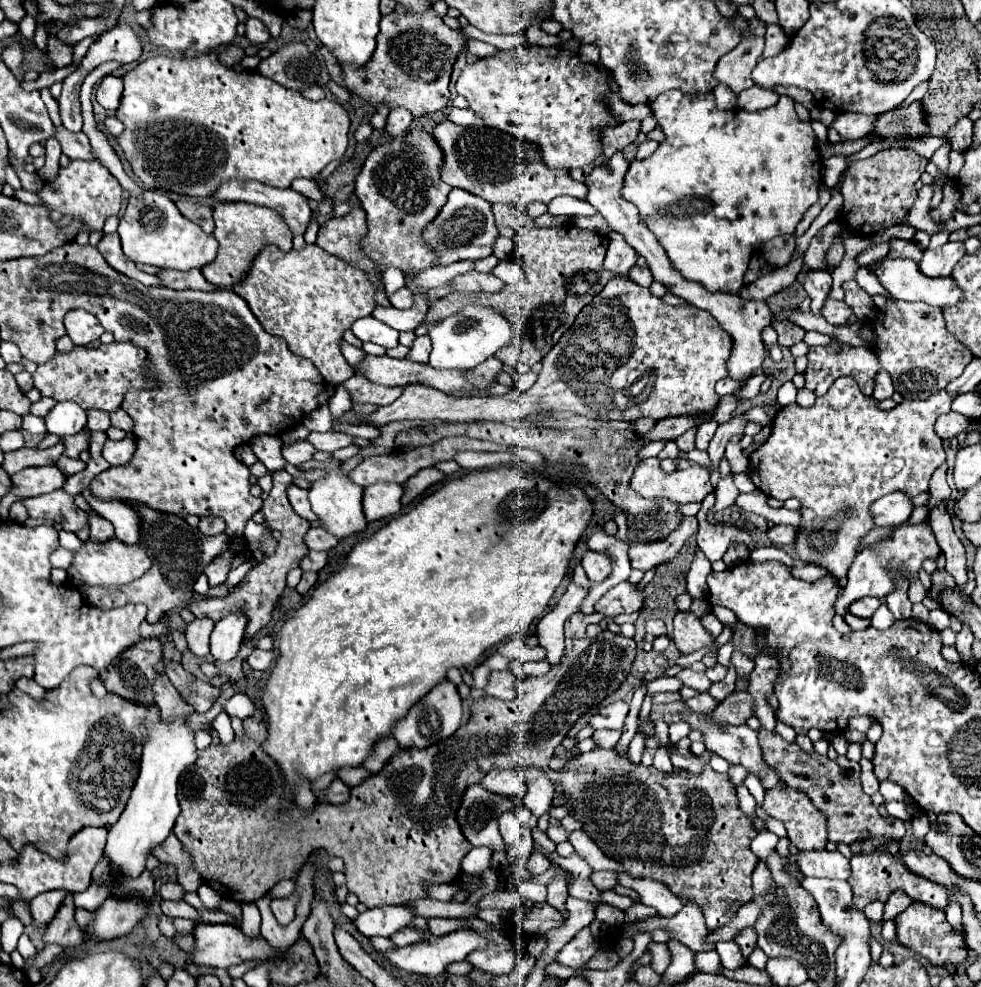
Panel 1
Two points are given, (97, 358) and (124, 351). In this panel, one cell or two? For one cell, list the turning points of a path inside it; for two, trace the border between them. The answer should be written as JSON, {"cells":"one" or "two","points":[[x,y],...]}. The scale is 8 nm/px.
{"cells":"one","points":[[112,362]]}

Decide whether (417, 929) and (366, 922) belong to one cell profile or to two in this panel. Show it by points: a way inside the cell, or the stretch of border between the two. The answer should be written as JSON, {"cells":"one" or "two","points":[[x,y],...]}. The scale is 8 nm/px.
{"cells":"two","points":[[390,937],[396,934],[396,932],[399,932],[399,929],[406,928],[406,926],[410,924],[410,922],[412,922],[414,918],[419,917]]}

